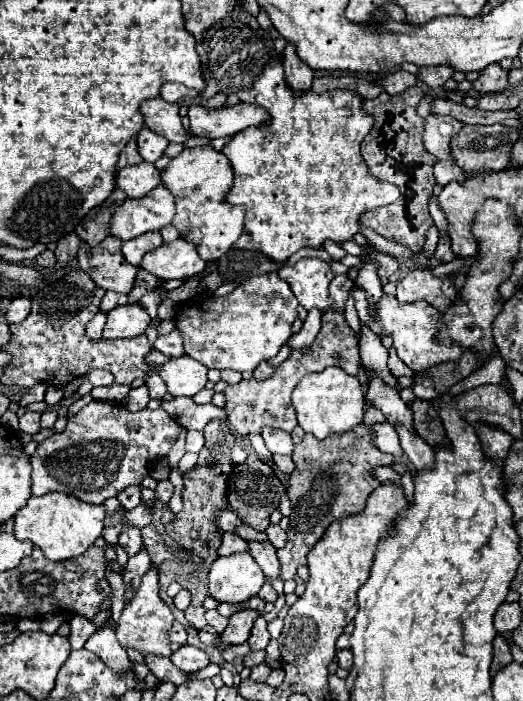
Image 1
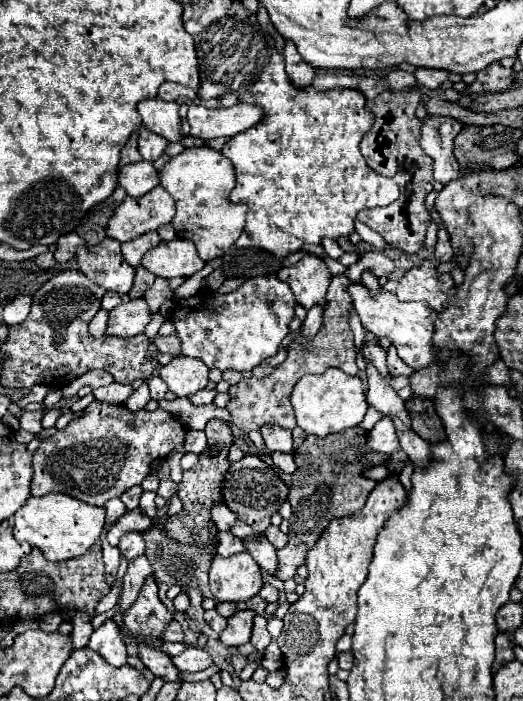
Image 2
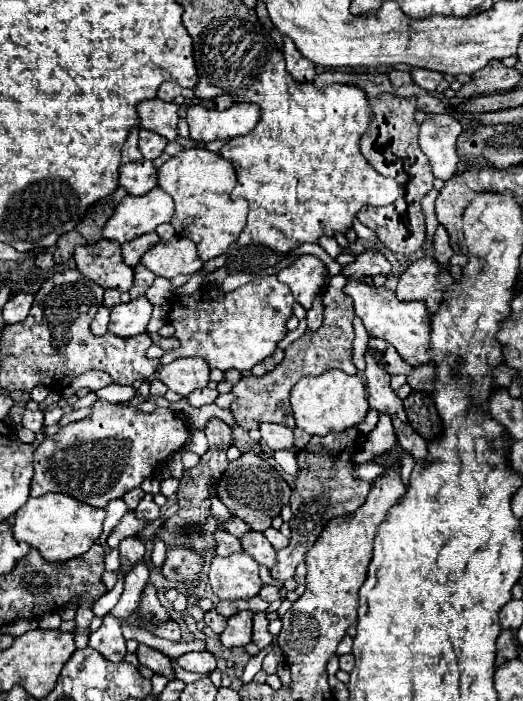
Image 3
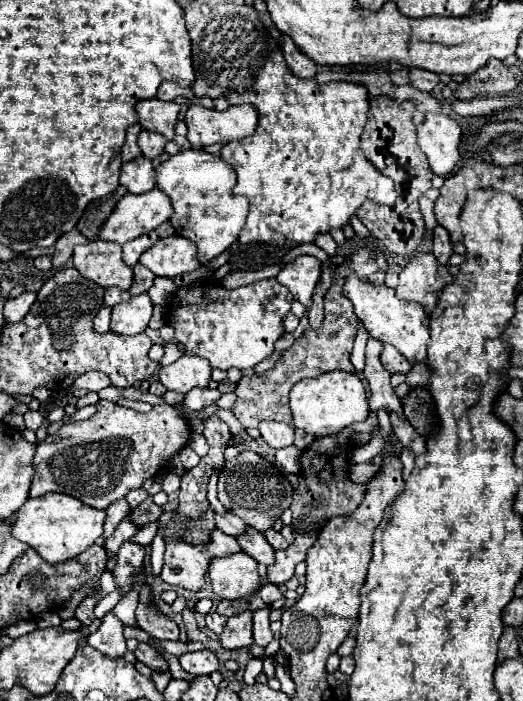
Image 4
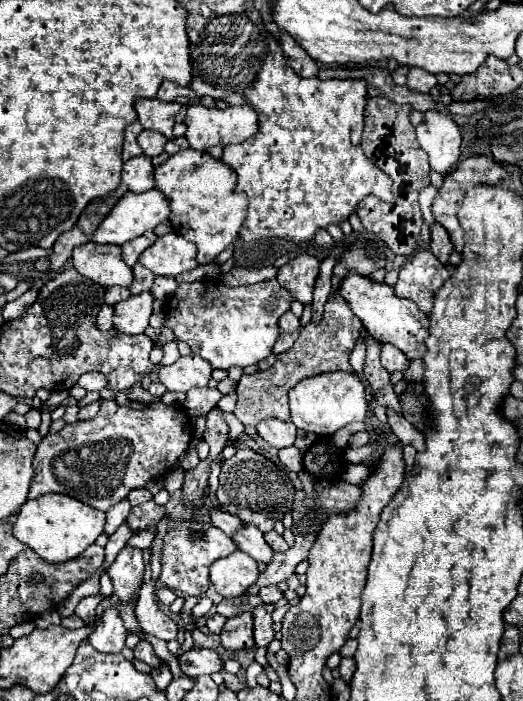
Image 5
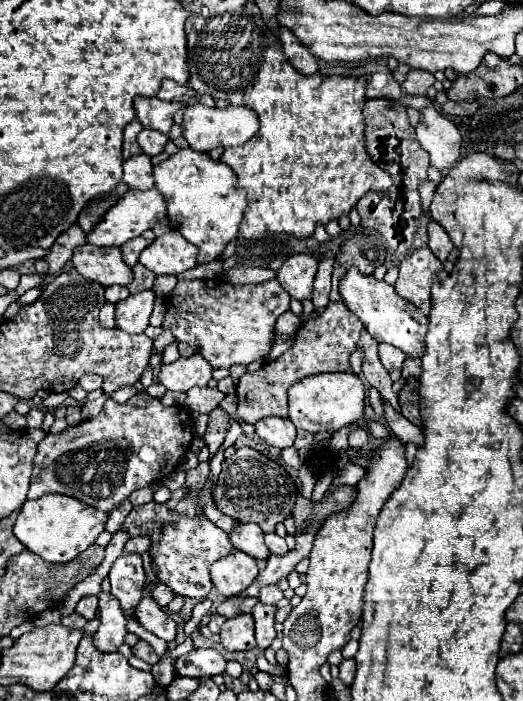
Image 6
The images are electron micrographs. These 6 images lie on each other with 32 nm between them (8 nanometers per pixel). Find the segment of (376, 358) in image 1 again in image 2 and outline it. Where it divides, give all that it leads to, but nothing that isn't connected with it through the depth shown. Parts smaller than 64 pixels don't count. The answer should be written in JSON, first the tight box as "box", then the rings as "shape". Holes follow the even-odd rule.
{"box":[362,332,390,382],"shape":[[[370,332],[366,334],[366,346],[364,346],[364,350],[362,350],[362,354],[364,354],[364,358],[366,360],[372,360],[374,362],[374,366],[376,368],[380,368],[380,372],[388,378],[388,382],[390,382],[390,374],[388,374],[388,368],[386,368],[386,350],[382,350],[380,346],[376,346],[376,336],[370,336]]]}

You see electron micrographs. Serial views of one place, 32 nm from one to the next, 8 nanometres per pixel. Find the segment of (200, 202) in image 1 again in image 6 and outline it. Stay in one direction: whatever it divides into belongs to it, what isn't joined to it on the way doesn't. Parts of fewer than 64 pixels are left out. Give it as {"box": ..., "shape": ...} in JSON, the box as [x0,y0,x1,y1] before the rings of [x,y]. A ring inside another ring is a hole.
{"box":[152,148,246,264],"shape":[[[186,148],[154,166],[152,176],[156,190],[168,204],[168,218],[172,228],[198,246],[198,264],[208,264],[218,258],[226,244],[236,238],[246,210],[244,190],[236,186],[236,174],[232,168],[220,160],[212,160],[208,154]]]}

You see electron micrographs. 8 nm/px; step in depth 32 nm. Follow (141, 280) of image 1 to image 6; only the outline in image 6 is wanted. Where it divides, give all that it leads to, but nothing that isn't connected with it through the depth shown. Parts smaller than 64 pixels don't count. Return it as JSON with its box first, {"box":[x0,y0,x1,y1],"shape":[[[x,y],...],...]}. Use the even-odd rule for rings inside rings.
{"box":[128,262,156,294],"shape":[[[140,262],[132,270],[134,270],[134,280],[128,284],[130,294],[142,292],[142,290],[150,290],[152,284],[154,284],[154,280],[156,280],[156,274],[150,272],[148,268],[144,268]]]}

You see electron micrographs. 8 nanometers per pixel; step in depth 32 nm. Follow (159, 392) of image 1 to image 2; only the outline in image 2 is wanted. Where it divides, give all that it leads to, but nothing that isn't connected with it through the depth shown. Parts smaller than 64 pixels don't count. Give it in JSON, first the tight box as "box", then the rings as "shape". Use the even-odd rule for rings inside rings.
{"box":[146,376,168,400],"shape":[[[152,376],[152,378],[148,378],[146,382],[148,382],[148,386],[150,386],[150,396],[152,396],[152,400],[160,400],[160,398],[164,398],[164,394],[168,392],[168,386],[166,386],[158,376]]]}

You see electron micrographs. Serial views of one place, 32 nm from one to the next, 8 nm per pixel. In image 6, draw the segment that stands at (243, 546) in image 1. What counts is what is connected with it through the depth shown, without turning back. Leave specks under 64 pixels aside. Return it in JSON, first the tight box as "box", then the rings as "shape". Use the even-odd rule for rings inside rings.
{"box":[120,502,234,600],"shape":[[[158,502],[134,506],[120,528],[128,532],[132,538],[144,534],[152,540],[148,554],[152,558],[152,564],[158,568],[156,572],[158,582],[164,582],[174,594],[198,598],[198,600],[206,598],[212,588],[212,580],[208,572],[210,564],[228,556],[234,550],[234,546],[228,540],[228,534],[218,526],[214,526],[206,516],[196,516],[196,518],[190,518],[186,514],[178,516],[166,504],[158,504]]]}

